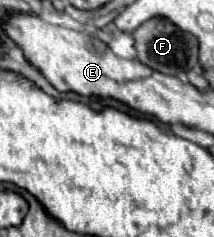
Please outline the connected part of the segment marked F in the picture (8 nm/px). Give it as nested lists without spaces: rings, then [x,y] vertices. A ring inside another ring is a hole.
[[[152,18],[146,24],[142,24],[140,28],[136,28],[132,32],[134,38],[134,48],[136,48],[136,58],[162,72],[162,74],[180,74],[186,70],[194,70],[198,64],[198,40],[194,40],[194,36],[190,36],[188,32],[182,32],[180,28],[174,28],[174,24],[170,24],[170,20],[166,18]]]

